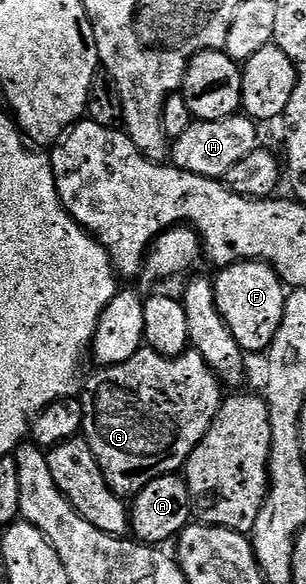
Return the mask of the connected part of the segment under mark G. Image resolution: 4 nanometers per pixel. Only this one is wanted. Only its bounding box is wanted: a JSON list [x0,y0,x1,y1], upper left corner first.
[81,347,224,499]

